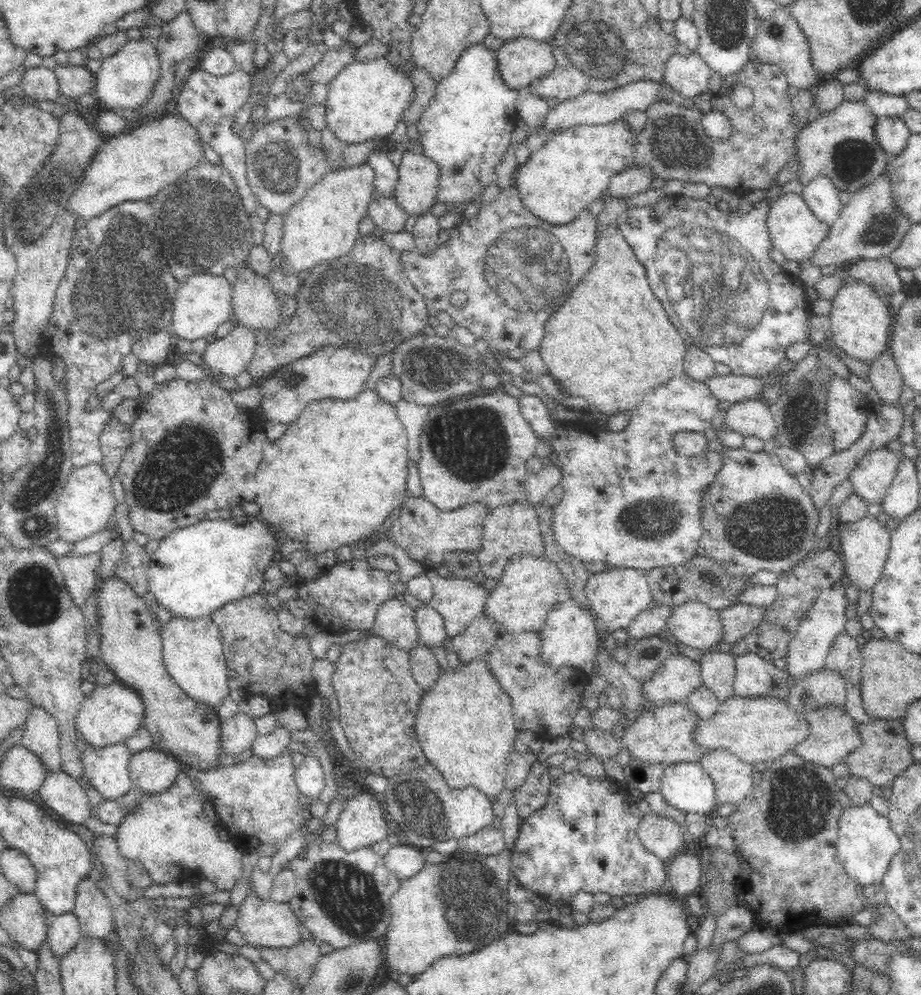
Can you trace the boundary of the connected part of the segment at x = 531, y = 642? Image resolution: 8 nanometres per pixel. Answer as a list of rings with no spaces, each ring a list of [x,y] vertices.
[[[483,613],[471,620],[460,634],[446,638],[443,646],[446,652],[453,650],[457,653],[460,664],[474,659],[486,661],[500,687],[511,698],[518,731],[538,730],[550,738],[571,732],[576,712],[581,708],[582,691],[590,676],[572,665],[548,665],[540,657],[542,637],[539,631],[506,631],[502,623]]]

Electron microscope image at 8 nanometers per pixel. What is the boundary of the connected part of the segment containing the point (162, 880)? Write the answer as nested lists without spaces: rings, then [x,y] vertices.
[[[179,772],[177,776],[176,782],[169,788],[169,790],[165,790],[161,793],[150,794],[147,793],[147,798],[143,798],[122,818],[122,822],[119,822],[118,832],[116,835],[116,842],[118,843],[118,848],[120,849],[120,854],[126,857],[127,860],[132,860],[134,862],[140,862],[142,867],[150,873],[150,878],[152,879],[152,884],[166,884],[168,882],[180,882],[182,880],[190,880],[195,875],[199,875],[206,880],[210,880],[212,884],[216,884],[217,890],[232,890],[234,886],[239,882],[240,878],[242,878],[242,854],[244,850],[238,848],[236,843],[230,841],[222,842],[215,831],[215,824],[210,821],[210,818],[204,814],[202,811],[202,800],[201,795],[199,795],[198,788],[194,787],[194,782],[188,776],[188,773]]]

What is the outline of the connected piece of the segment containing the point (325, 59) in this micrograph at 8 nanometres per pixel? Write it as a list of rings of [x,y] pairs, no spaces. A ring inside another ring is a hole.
[[[344,40],[339,49],[324,52],[320,62],[302,75],[304,75],[304,79],[310,79],[312,84],[315,82],[328,84],[344,66],[354,61],[354,53],[357,50]]]

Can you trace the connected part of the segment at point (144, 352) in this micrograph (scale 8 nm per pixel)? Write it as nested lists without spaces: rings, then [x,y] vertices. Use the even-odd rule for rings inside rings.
[[[163,329],[136,340],[131,351],[142,362],[157,367],[170,361],[175,353],[174,344],[174,334],[170,329]]]

